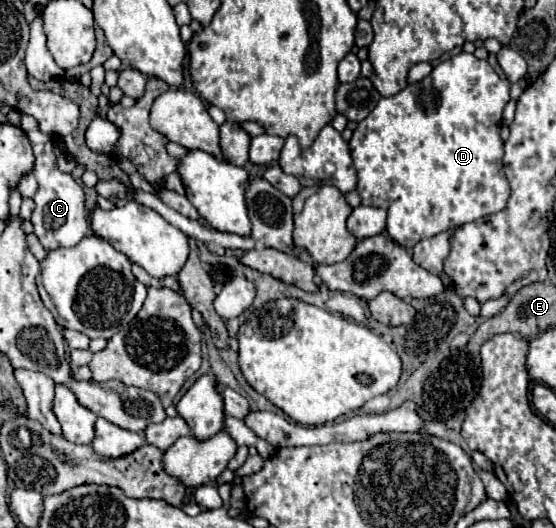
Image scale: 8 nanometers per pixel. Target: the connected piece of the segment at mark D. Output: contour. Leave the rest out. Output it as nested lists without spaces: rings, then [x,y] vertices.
[[[460,53],[436,65],[426,79],[408,85],[394,97],[382,97],[374,111],[358,123],[350,139],[350,153],[358,171],[356,191],[364,205],[386,209],[386,233],[398,245],[412,249],[426,237],[504,209],[510,185],[502,171],[504,143],[500,131],[503,110],[510,101],[510,85],[508,79],[496,75],[488,61]]]

